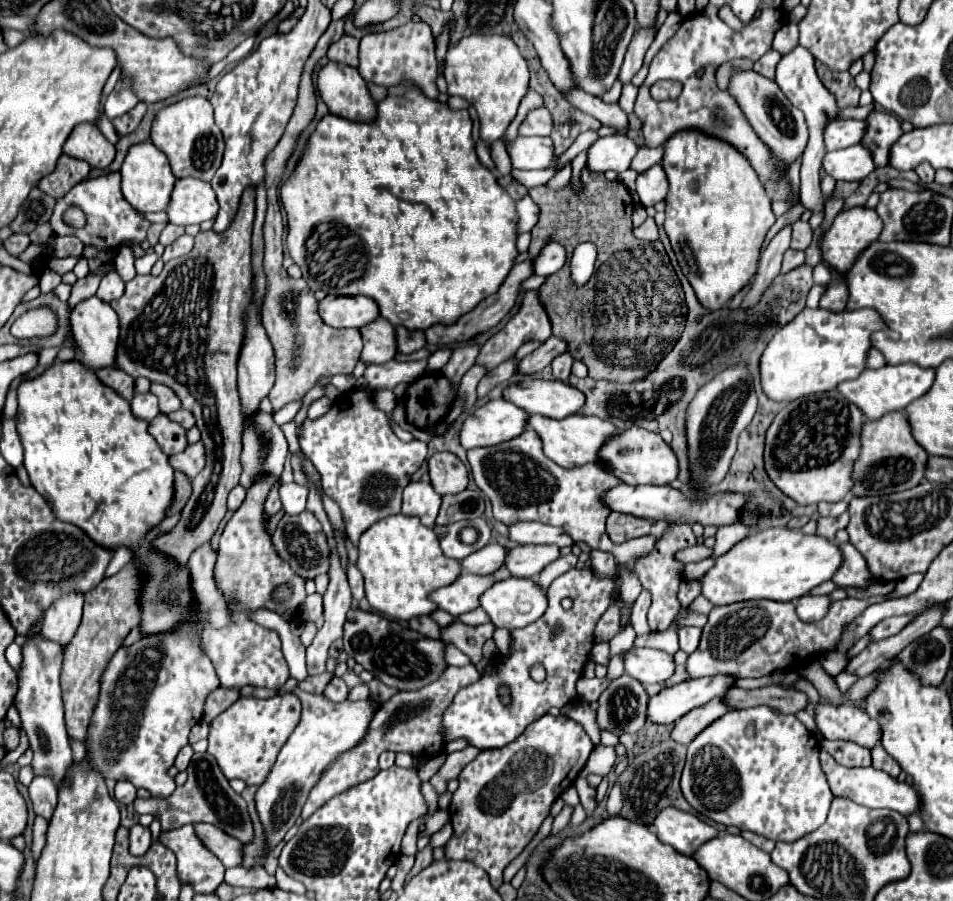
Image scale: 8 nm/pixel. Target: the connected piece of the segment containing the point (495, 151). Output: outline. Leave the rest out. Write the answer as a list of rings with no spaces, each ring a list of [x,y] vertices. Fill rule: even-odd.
[[[497,140],[497,142],[491,144],[491,158],[493,158],[499,174],[511,172],[511,158],[509,158],[509,152],[507,152],[503,140]]]

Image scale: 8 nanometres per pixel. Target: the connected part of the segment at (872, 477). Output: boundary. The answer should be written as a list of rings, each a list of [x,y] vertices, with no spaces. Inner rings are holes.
[[[889,412],[889,416],[883,416],[881,420],[867,420],[861,432],[861,456],[857,458],[853,472],[853,494],[881,496],[915,488],[925,478],[927,458],[929,454],[923,446],[917,444],[909,430],[909,420],[905,412]]]

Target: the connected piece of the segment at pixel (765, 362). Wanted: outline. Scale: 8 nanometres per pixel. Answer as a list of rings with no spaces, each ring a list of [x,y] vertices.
[[[805,308],[799,312],[773,340],[767,344],[759,360],[761,388],[775,402],[791,402],[809,394],[837,388],[839,382],[853,380],[865,370],[865,354],[871,346],[869,336],[877,328],[885,328],[877,312],[829,312],[821,308]]]

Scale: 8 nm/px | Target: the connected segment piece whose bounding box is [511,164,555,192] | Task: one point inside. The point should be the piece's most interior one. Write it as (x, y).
(531, 178)

